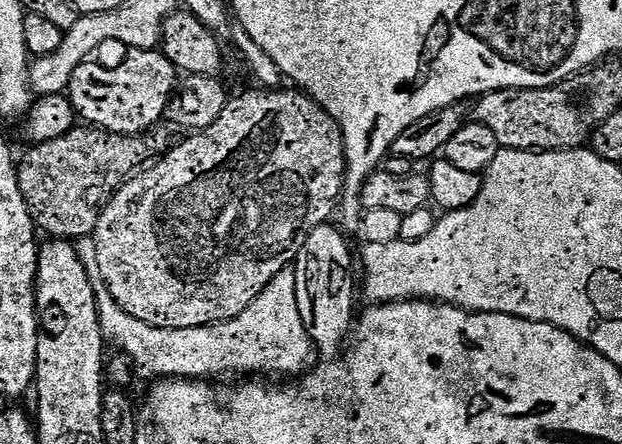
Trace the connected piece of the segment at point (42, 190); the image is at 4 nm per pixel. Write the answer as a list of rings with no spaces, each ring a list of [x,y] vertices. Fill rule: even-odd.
[[[76,127],[61,135],[61,139],[38,142],[17,165],[21,195],[36,226],[44,229],[51,239],[87,239],[99,222],[101,211],[113,199],[124,180],[140,172],[148,164],[147,140],[143,135],[124,137],[122,133],[108,133],[105,129]]]

